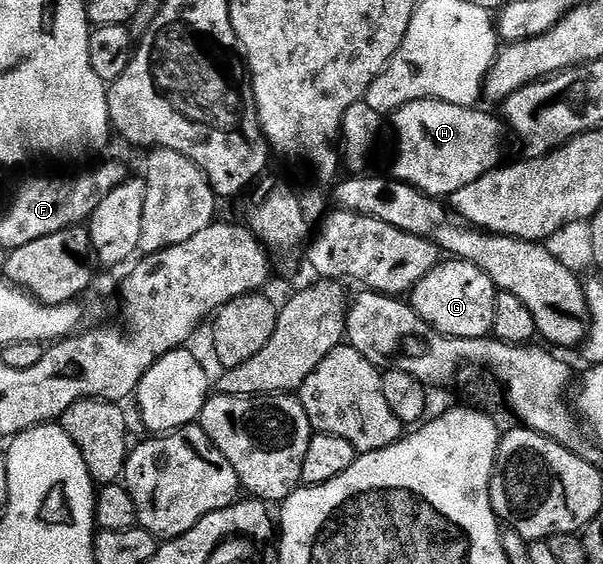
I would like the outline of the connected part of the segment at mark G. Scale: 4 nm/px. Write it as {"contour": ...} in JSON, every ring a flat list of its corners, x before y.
{"contour":[[450,258,438,262,423,281,413,286,411,306,440,335,450,335,453,339,484,339,493,330,497,292,491,277,487,277,483,269,462,259]]}

